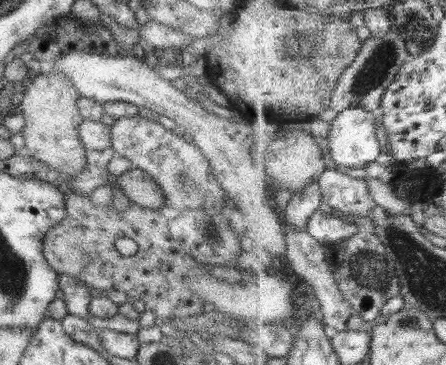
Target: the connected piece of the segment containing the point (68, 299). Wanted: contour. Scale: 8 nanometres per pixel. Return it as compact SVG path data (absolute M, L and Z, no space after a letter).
M70 275L57 276L58 289L62 291L62 301L66 305L69 315L76 315L87 319L89 313L89 300L95 293L90 286Z

